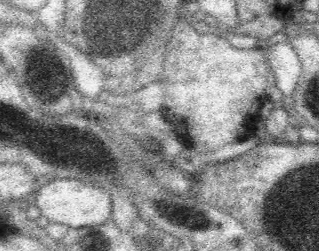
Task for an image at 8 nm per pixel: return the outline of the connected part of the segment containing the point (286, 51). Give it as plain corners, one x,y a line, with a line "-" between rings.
278,43
268,49
266,53
268,65
276,77
276,85
282,91
284,99
290,99
294,95
294,89
300,79
300,60
294,46
291,43

